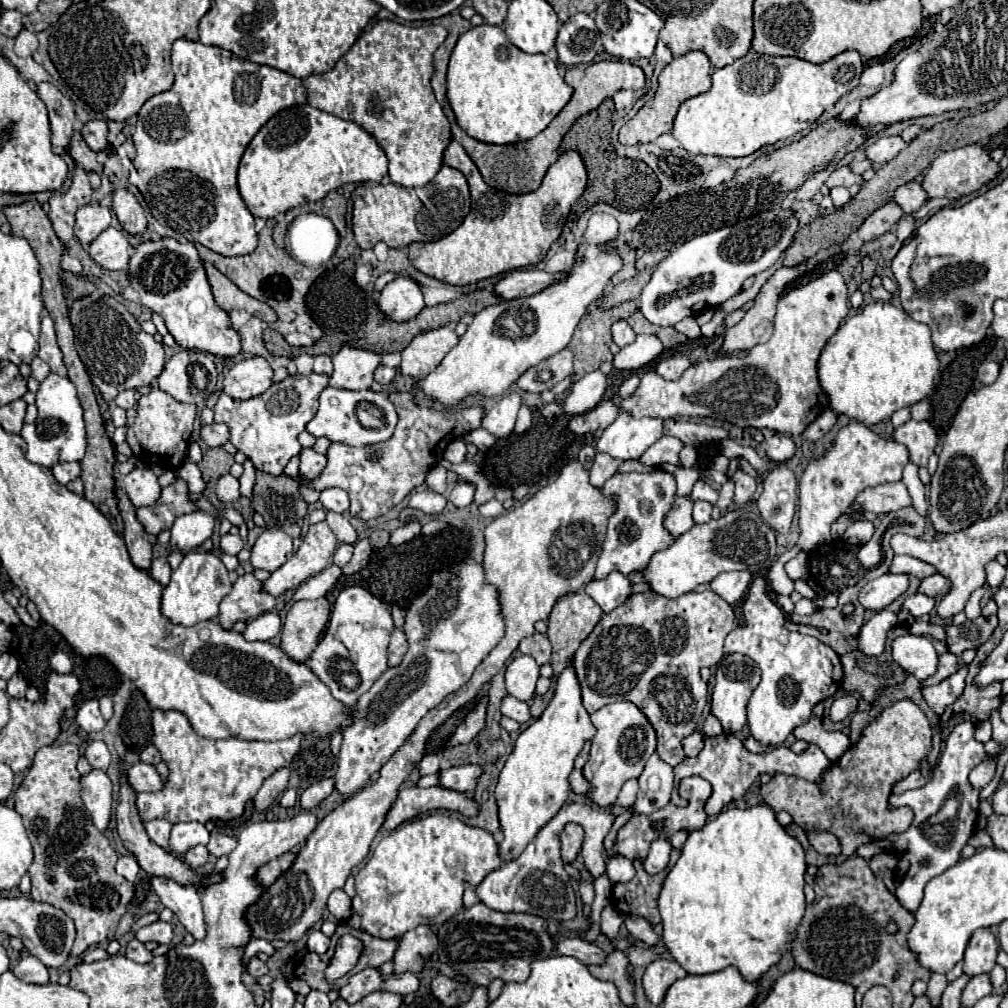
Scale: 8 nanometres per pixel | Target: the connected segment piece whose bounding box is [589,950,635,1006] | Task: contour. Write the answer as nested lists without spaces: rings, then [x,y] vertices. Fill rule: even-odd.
[[[617,950],[617,958],[607,958],[607,962],[603,966],[589,966],[589,970],[599,980],[615,982],[619,992],[621,992],[621,998],[623,998],[623,1002],[627,1006],[635,1004],[633,986],[631,986],[631,982],[627,978],[627,956],[625,956],[625,952]]]

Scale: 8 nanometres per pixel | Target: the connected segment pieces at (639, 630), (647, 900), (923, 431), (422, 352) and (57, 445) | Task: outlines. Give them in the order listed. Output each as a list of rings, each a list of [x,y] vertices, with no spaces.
[[[651,590],[643,594],[631,594],[621,606],[609,614],[603,614],[601,622],[575,652],[573,666],[581,682],[585,710],[591,714],[617,700],[635,702],[657,730],[659,756],[667,764],[677,766],[681,760],[685,760],[681,740],[697,730],[707,702],[707,684],[701,680],[699,670],[703,666],[715,666],[723,658],[723,640],[735,626],[737,618],[733,608],[713,590],[705,590],[701,594],[687,592],[679,598],[665,598]]]
[[[635,860],[633,866],[637,870],[635,878],[625,884],[615,884],[611,902],[621,914],[637,914],[651,924],[659,924],[661,916],[657,910],[657,896],[661,892],[667,870],[651,876],[645,872],[639,860]]]
[[[909,420],[893,430],[893,440],[907,446],[909,460],[915,466],[927,466],[927,460],[933,454],[939,436],[929,420]]]
[[[441,326],[423,334],[417,334],[407,348],[401,352],[401,374],[411,378],[423,378],[433,372],[439,362],[449,354],[459,342],[453,326]]]
[[[49,374],[37,390],[35,406],[39,410],[37,420],[33,424],[25,424],[21,430],[21,438],[27,442],[27,460],[45,468],[53,468],[59,462],[81,462],[87,448],[85,422],[83,408],[71,380]]]

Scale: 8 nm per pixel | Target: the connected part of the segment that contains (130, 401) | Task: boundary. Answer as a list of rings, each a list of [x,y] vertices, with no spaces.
[[[123,390],[117,398],[115,398],[115,406],[119,408],[133,408],[135,406],[135,390]]]

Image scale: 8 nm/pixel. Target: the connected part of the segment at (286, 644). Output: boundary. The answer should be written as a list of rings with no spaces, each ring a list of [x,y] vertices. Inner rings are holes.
[[[327,598],[295,602],[281,628],[281,648],[297,662],[305,662],[319,642],[329,620],[331,604]]]

